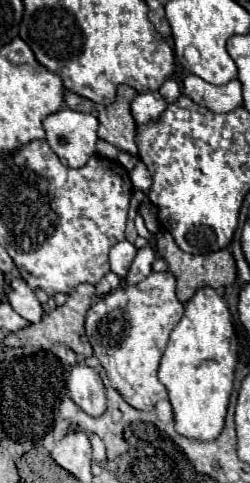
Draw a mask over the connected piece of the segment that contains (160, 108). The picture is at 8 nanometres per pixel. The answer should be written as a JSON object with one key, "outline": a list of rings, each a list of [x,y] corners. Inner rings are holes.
{"outline":[[[139,93],[133,101],[131,101],[131,113],[137,125],[141,123],[149,123],[159,119],[159,115],[165,111],[167,103],[159,93]]]}

